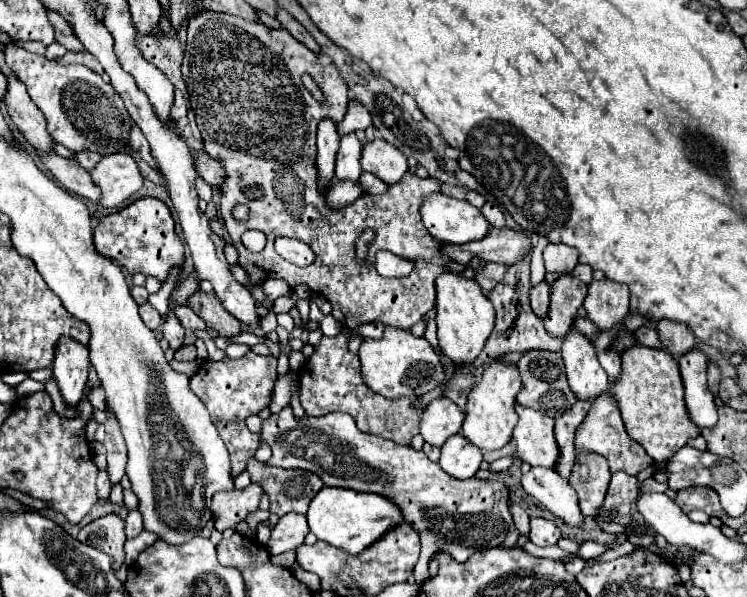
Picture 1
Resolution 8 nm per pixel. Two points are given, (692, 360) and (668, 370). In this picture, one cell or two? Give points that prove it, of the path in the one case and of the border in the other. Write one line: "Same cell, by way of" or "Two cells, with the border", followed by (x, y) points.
Two cells, with the border (677, 360), (683, 380), (686, 397), (685, 403), (689, 415), (695, 422), (695, 425), (700, 427), (701, 430)

